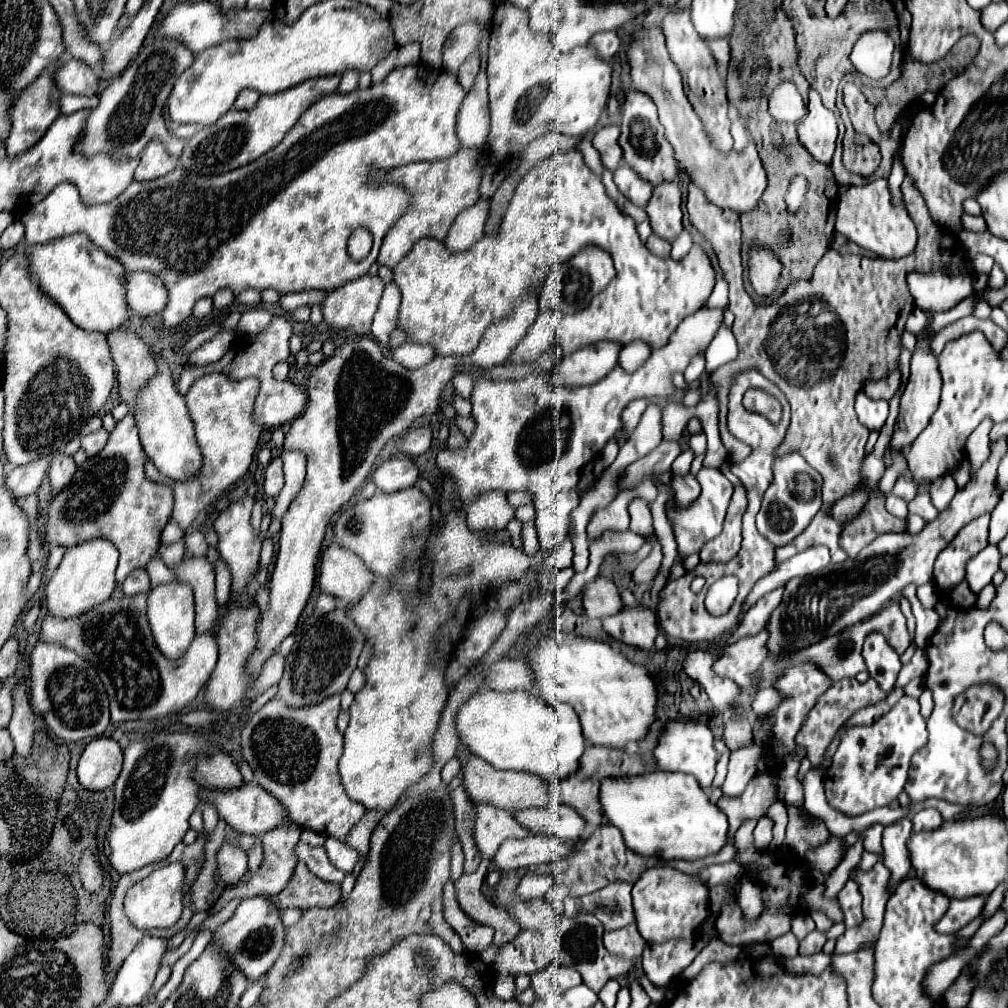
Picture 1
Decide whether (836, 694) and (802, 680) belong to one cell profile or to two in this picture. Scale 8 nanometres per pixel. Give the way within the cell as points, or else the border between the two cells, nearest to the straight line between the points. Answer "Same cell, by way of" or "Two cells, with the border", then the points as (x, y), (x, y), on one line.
Two cells, with the border (798, 745), (795, 741), (795, 735), (799, 732), (805, 715), (815, 705), (816, 700), (829, 689), (832, 682)

